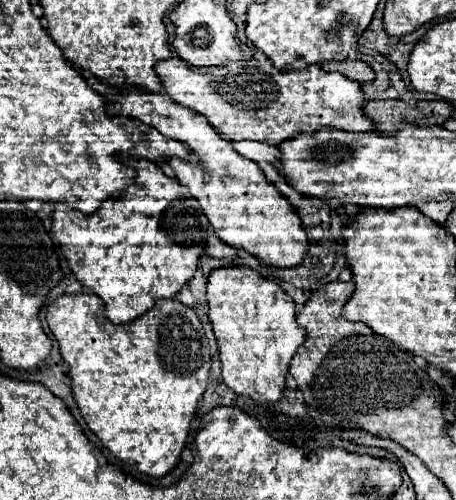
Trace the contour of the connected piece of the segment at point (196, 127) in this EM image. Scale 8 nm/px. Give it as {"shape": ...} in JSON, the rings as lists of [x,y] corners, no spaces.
{"shape":[[[122,88],[120,98],[108,102],[108,114],[138,118],[172,140],[182,140],[188,144],[188,148],[200,158],[200,164],[188,164],[180,158],[168,158],[168,164],[172,166],[180,184],[186,186],[200,202],[210,226],[228,246],[244,248],[252,256],[278,268],[298,266],[306,258],[308,240],[294,208],[278,192],[278,188],[266,180],[256,162],[240,156],[232,148],[232,142],[224,140],[202,114],[172,102],[166,94],[144,92],[138,88]]]}

